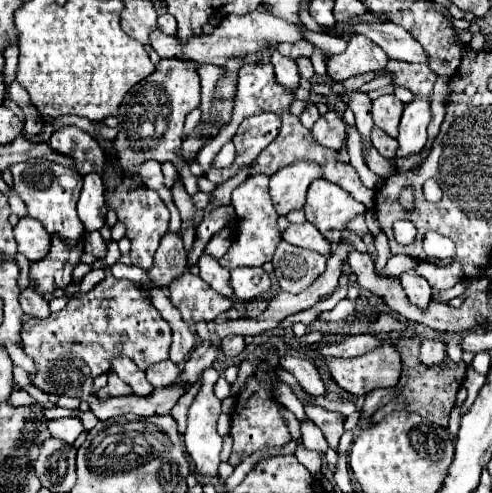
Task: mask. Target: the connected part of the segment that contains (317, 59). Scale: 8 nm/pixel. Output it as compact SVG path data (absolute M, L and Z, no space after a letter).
M315 48L310 60L316 74L321 76L326 74L325 54L322 50Z

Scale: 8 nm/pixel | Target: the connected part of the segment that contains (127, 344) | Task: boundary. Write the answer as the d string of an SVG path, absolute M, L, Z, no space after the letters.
M105 269L107 277L99 285L95 285L89 293L75 295L65 305L63 311L49 315L47 319L27 321L21 331L21 347L35 361L37 371L31 375L31 385L41 389L43 393L79 397L91 407L91 413L99 421L107 421L109 417L119 417L133 413L137 417L151 415L167 415L179 397L185 393L185 387L167 387L153 391L149 397L117 397L109 401L101 401L93 395L93 379L101 373L109 371L111 355L125 355L137 363L139 369L147 369L153 363L169 359L171 345L171 329L159 317L157 309L149 299L145 299L143 291L127 281L111 277L109 269Z

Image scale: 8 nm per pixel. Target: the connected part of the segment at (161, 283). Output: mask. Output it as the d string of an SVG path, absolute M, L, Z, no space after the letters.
M165 233L161 239L161 245L155 253L153 269L147 271L149 283L161 287L167 287L175 277L179 277L185 271L187 263L187 251L183 249L183 241L179 233Z

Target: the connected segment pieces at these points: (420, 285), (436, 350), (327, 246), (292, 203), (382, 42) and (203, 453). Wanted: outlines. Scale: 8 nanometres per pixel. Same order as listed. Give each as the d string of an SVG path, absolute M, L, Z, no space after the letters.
M413 269L411 271L405 271L399 275L399 281L409 297L409 301L413 305L417 305L419 309L425 309L431 301L431 285L421 277L417 275Z
M425 339L421 345L421 361L425 365L439 365L447 355L445 343L439 339Z
M307 221L303 225L289 225L283 239L297 247L313 249L325 257L329 257L329 253L331 253L331 243L325 241L325 237L321 237L321 233L317 233L317 229Z
M299 161L277 171L269 183L269 195L277 215L287 215L289 211L303 209L305 191L317 177L321 177L321 167L307 161Z
M363 21L351 27L351 33L359 33L369 37L375 45L379 45L389 59L407 61L407 63L427 63L427 55L423 47L407 33L403 27L387 21Z
M211 367L207 369L203 375L201 375L201 389L199 393L195 395L191 407L189 407L189 417L187 417L187 431L183 435L185 439L185 447L187 447L187 453L191 455L193 463L197 465L197 471L201 475L209 475L209 477L215 477L217 475L217 467L219 467L219 451L221 451L221 437L217 433L217 419L221 415L221 401L215 397L213 393L213 385L217 381L219 373Z

